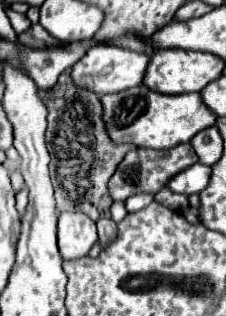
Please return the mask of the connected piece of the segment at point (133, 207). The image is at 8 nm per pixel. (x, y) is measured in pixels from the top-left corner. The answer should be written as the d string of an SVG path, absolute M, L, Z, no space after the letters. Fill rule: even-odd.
M150 193L132 195L132 197L126 201L126 209L128 209L128 213L136 213L138 209L144 209L144 207L150 205L152 201L154 201L154 195L150 195Z

